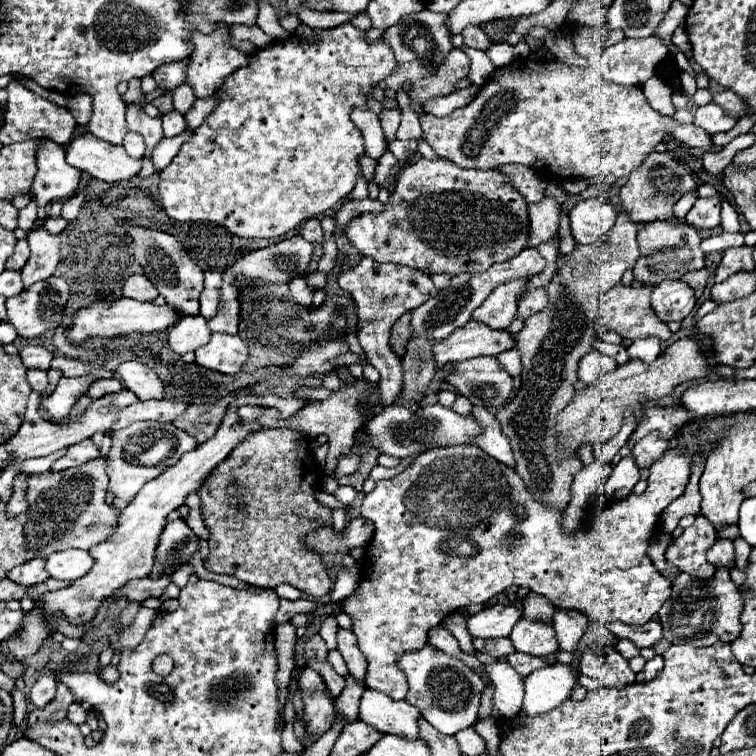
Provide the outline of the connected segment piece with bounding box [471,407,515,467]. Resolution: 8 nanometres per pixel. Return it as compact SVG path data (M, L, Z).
M473 407L471 411L475 417L479 417L479 423L485 425L485 435L479 437L479 441L475 441L473 445L479 445L485 453L489 453L491 457L495 457L497 461L511 465L513 467L513 453L511 453L511 445L507 441L507 437L501 433L497 419L485 409L485 407Z

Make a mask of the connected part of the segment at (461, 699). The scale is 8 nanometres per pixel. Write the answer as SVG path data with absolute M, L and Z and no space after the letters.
M427 643L423 649L403 653L397 661L397 667L403 669L409 681L409 693L405 699L415 705L421 715L443 735L455 735L477 721L479 697L485 683L459 657L451 657Z

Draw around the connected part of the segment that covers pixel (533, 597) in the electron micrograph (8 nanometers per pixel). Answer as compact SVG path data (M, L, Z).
M529 593L527 595L527 599L525 599L525 617L551 623L553 611L555 611L555 607L545 597L541 597L537 593Z

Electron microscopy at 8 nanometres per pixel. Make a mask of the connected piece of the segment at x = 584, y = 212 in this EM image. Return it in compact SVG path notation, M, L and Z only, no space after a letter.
M597 197L597 199L585 199L577 203L571 209L569 219L571 219L571 233L575 243L587 245L597 241L613 227L617 219L617 211L611 205L611 201Z

